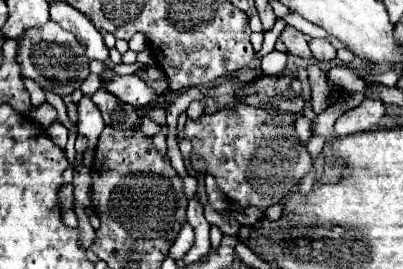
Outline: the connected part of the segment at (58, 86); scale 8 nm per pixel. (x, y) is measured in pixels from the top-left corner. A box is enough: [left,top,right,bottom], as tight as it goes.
[17,22,89,96]

